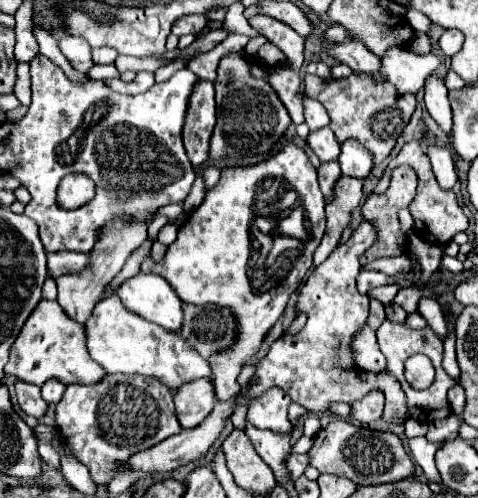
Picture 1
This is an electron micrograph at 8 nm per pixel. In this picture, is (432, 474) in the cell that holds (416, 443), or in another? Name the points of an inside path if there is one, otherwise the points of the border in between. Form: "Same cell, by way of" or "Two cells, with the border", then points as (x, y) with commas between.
Same cell, by way of (426, 459)

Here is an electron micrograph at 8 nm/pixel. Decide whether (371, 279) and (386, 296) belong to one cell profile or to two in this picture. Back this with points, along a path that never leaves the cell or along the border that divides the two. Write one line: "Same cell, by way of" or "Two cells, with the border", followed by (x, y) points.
Two cells, with the border (368, 295), (368, 293), (372, 289), (387, 284), (394, 284), (398, 281)

